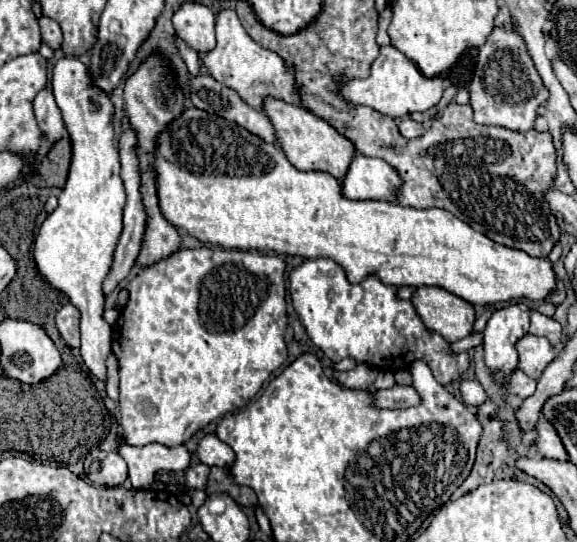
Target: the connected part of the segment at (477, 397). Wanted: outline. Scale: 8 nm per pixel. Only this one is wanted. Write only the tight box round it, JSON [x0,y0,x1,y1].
[459,379,487,407]

